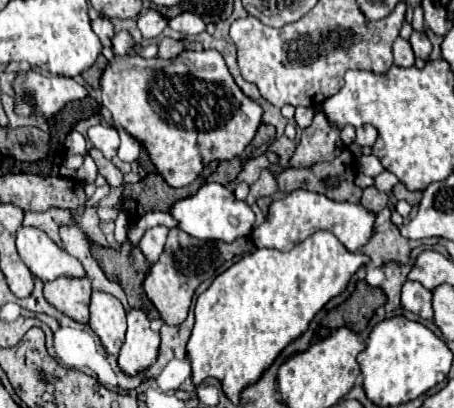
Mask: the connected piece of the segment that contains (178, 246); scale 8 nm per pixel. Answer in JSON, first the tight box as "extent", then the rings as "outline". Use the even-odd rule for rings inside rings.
{"extent":[144,229,254,325],"outline":[[[170,229],[170,237],[166,241],[166,247],[160,255],[160,259],[156,263],[150,265],[150,271],[144,279],[144,291],[148,295],[148,299],[152,301],[152,305],[158,309],[160,317],[164,323],[168,325],[178,325],[186,319],[188,309],[190,309],[190,301],[192,295],[196,291],[196,287],[210,279],[214,275],[214,271],[228,259],[232,257],[240,257],[246,255],[254,249],[254,243],[250,237],[244,239],[236,239],[232,243],[224,243],[224,241],[200,241],[200,249],[198,249],[198,239],[180,231],[180,229]]]}

